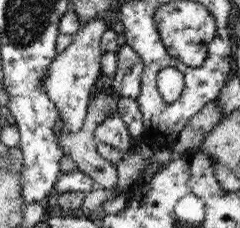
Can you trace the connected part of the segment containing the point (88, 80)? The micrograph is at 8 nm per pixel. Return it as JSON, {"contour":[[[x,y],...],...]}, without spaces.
{"contour":[[[96,17],[84,23],[84,28],[80,28],[80,31],[73,35],[72,44],[64,52],[56,55],[43,76],[41,87],[60,111],[63,132],[78,132],[85,124],[91,93],[95,89],[94,84],[102,75],[101,56],[103,52],[100,49],[100,41],[106,31],[108,28],[102,17]]]}

